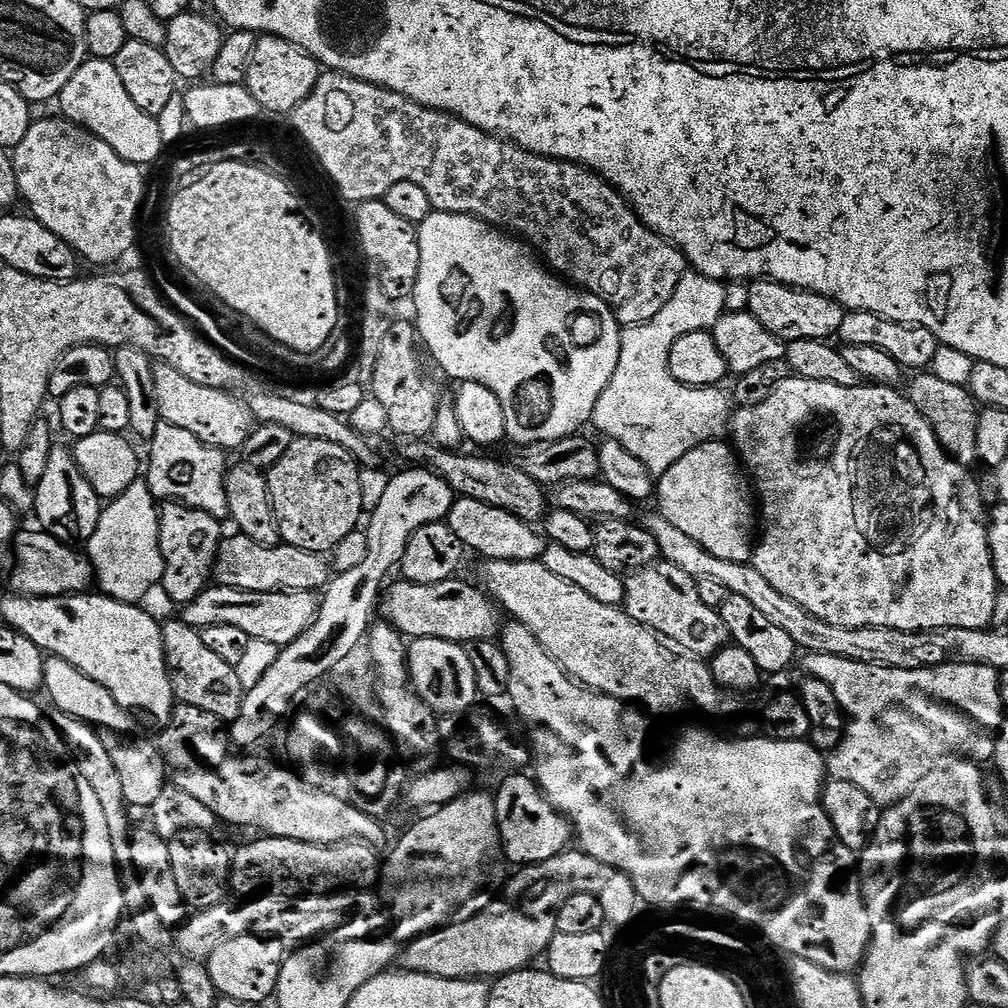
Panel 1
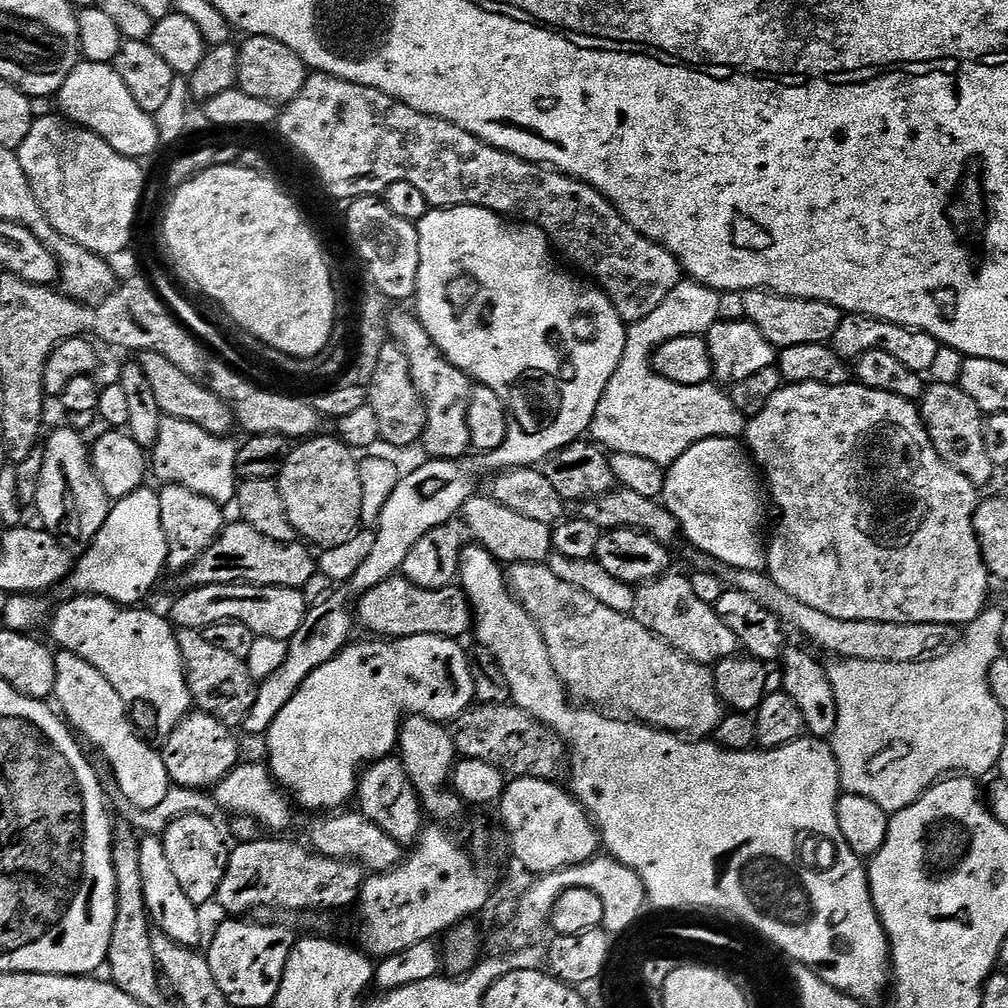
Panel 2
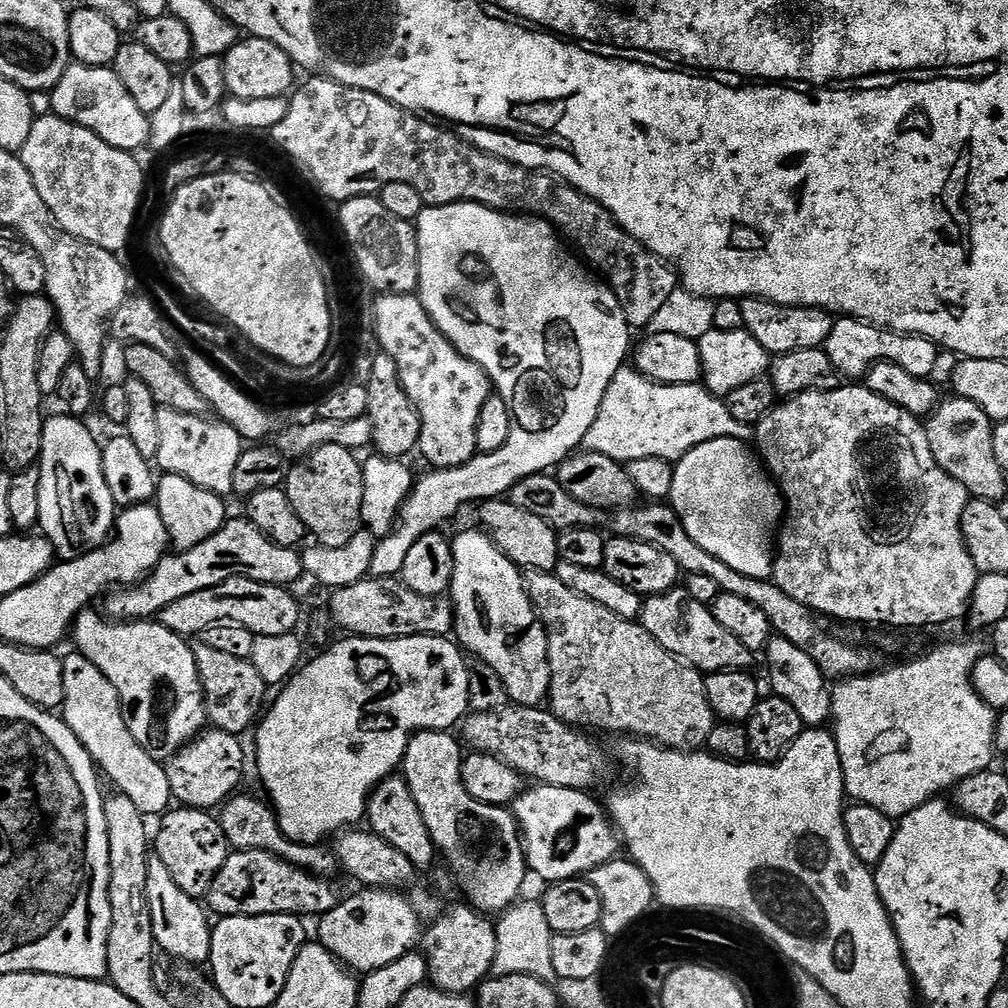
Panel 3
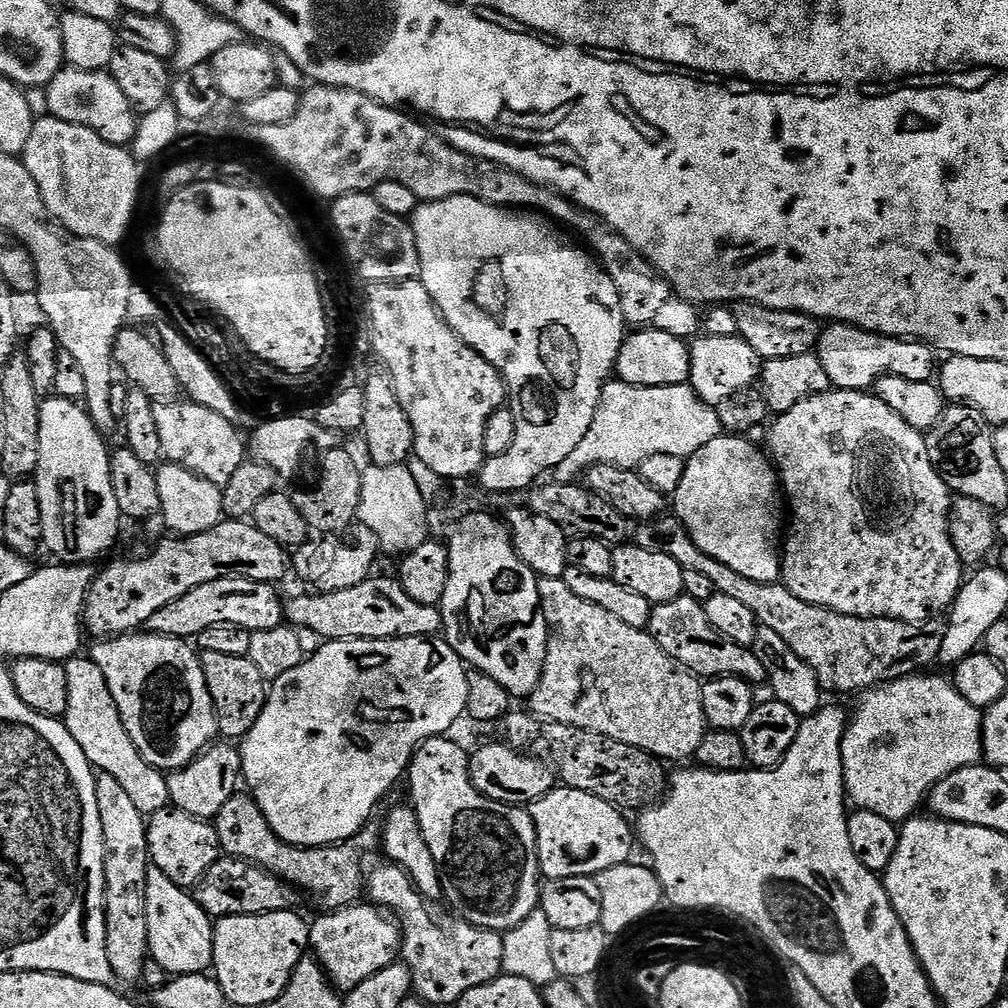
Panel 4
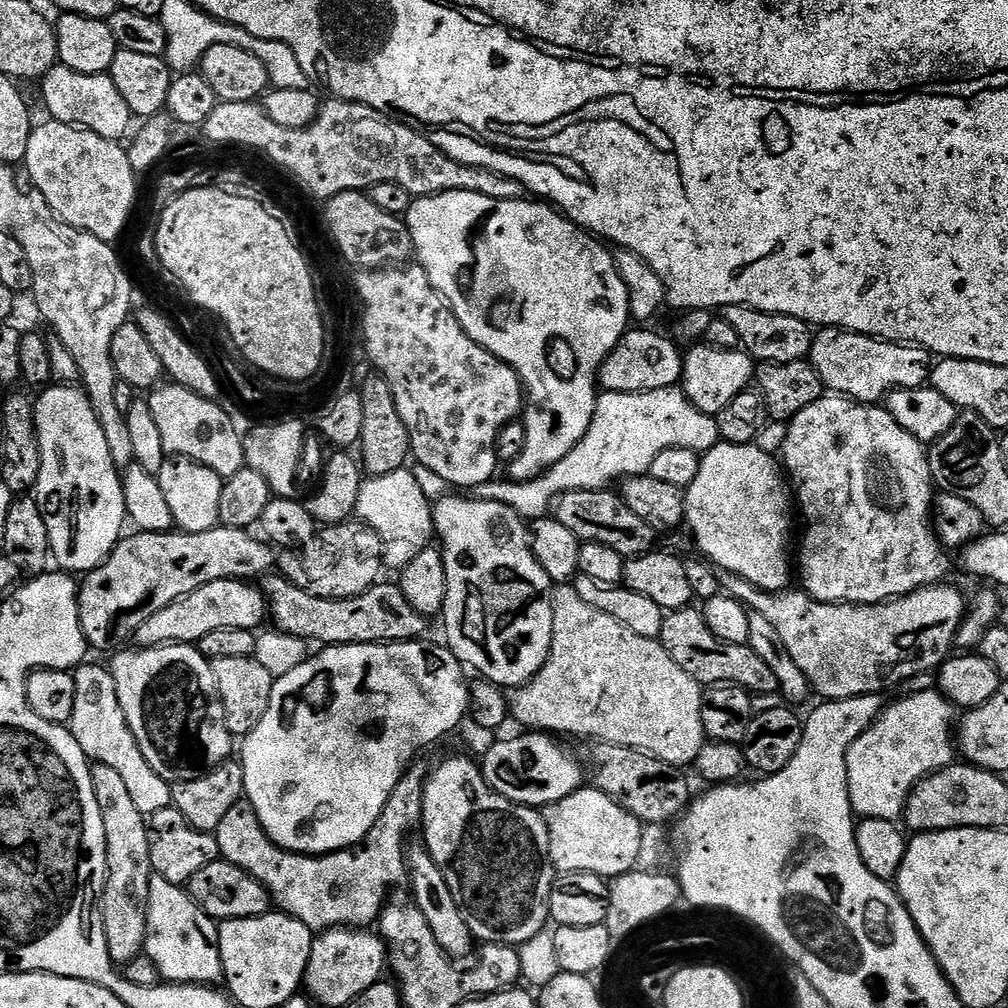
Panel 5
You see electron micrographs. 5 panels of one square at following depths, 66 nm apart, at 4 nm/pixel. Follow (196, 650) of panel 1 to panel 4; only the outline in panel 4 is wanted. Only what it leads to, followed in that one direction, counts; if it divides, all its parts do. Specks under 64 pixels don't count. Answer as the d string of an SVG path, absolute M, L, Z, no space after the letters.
M200 652L199 657L202 674L206 674L210 698L214 702L214 710L220 727L219 735L232 742L239 741L247 736L254 722L258 722L268 701L270 688L262 670L258 670L258 666L254 666L254 662L247 656Z

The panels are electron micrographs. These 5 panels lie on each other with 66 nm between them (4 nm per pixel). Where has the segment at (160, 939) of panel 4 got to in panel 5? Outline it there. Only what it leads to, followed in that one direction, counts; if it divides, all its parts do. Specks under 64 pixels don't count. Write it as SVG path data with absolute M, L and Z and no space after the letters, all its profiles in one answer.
M153 875L143 955L148 956L150 962L154 962L161 977L174 984L219 985L224 978L219 947L217 921L211 920L181 885L166 882L166 878Z

